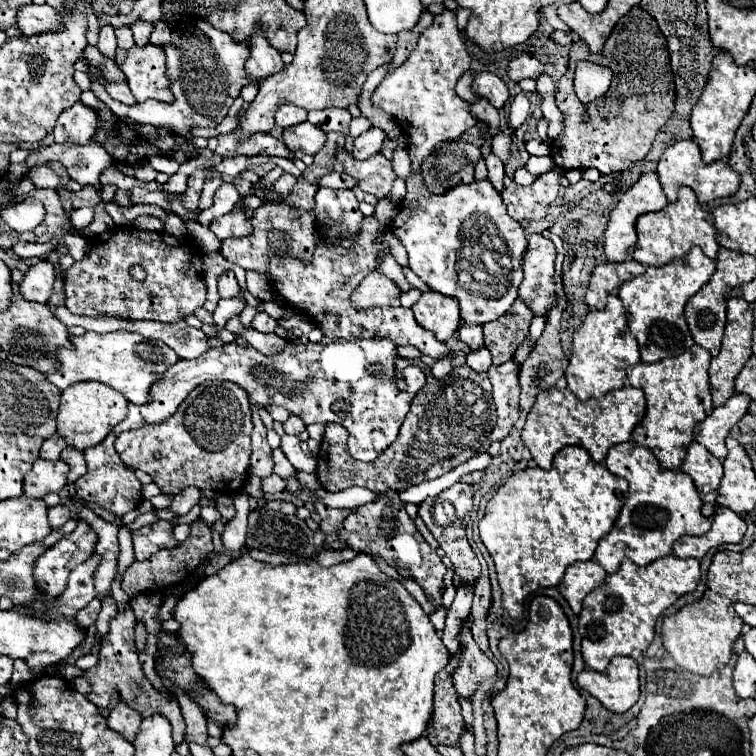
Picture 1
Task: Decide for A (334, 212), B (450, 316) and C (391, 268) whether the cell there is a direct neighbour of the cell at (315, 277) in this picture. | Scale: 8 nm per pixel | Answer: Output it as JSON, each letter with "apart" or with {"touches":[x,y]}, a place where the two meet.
{"A":{"touches":[344,239]},"B":{"touches":[424,327]},"C":{"touches":[378,259]}}

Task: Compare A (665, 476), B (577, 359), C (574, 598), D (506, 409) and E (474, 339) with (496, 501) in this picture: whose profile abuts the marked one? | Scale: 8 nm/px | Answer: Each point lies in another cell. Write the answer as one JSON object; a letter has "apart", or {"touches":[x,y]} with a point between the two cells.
{"A":{"touches":[621,506]},"B":"apart","C":{"touches":[570,565]},"D":"apart","E":"apart"}

